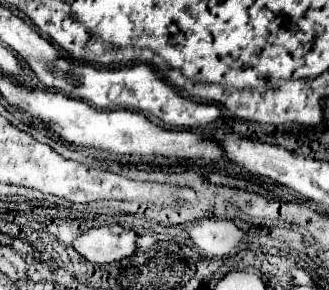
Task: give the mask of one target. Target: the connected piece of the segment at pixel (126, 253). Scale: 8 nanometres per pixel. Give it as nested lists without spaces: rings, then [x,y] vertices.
[[[119,224],[100,226],[83,232],[71,246],[93,264],[111,264],[131,258],[137,252],[137,234]]]

